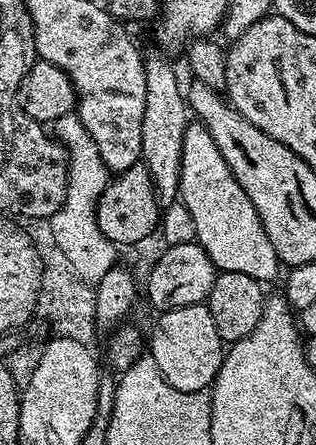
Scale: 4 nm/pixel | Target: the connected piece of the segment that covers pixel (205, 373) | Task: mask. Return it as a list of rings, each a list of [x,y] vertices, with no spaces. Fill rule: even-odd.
[[[208,304],[167,309],[158,317],[161,318],[153,329],[153,338],[149,337],[147,341],[147,353],[155,359],[155,363],[159,363],[163,379],[184,393],[195,394],[208,390],[217,378],[226,350],[219,331],[215,331]]]

